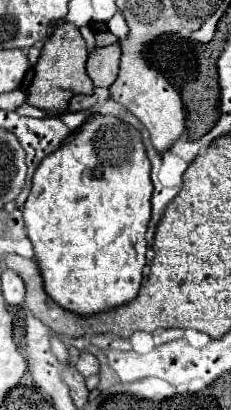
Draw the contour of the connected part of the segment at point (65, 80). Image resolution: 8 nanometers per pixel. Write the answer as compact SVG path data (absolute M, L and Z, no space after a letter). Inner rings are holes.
M59 23L53 25L53 33L43 45L41 57L35 65L35 77L29 85L29 97L27 103L43 109L49 115L61 115L65 113L71 97L75 95L93 95L93 81L89 79L85 71L85 61L87 61L87 45L85 39L81 37L79 29L71 23Z

